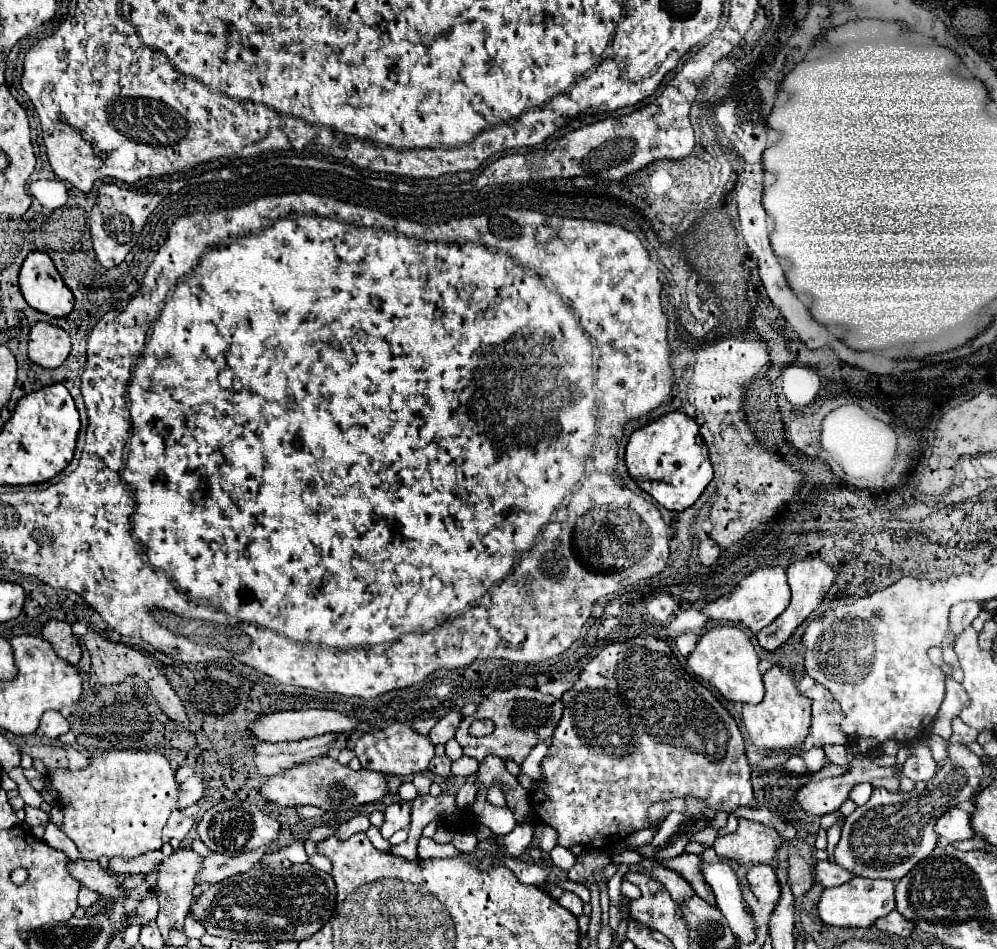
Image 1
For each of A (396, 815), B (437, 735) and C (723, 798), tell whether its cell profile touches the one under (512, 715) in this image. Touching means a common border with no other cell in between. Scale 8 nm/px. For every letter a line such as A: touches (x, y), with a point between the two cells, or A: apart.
A: apart
B: touches (457, 727)
C: touches (559, 720)

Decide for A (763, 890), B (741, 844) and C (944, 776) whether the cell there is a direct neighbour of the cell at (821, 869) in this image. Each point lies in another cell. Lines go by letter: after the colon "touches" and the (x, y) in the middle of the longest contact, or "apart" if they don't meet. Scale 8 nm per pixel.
A: apart
B: apart
C: touches (845, 869)

